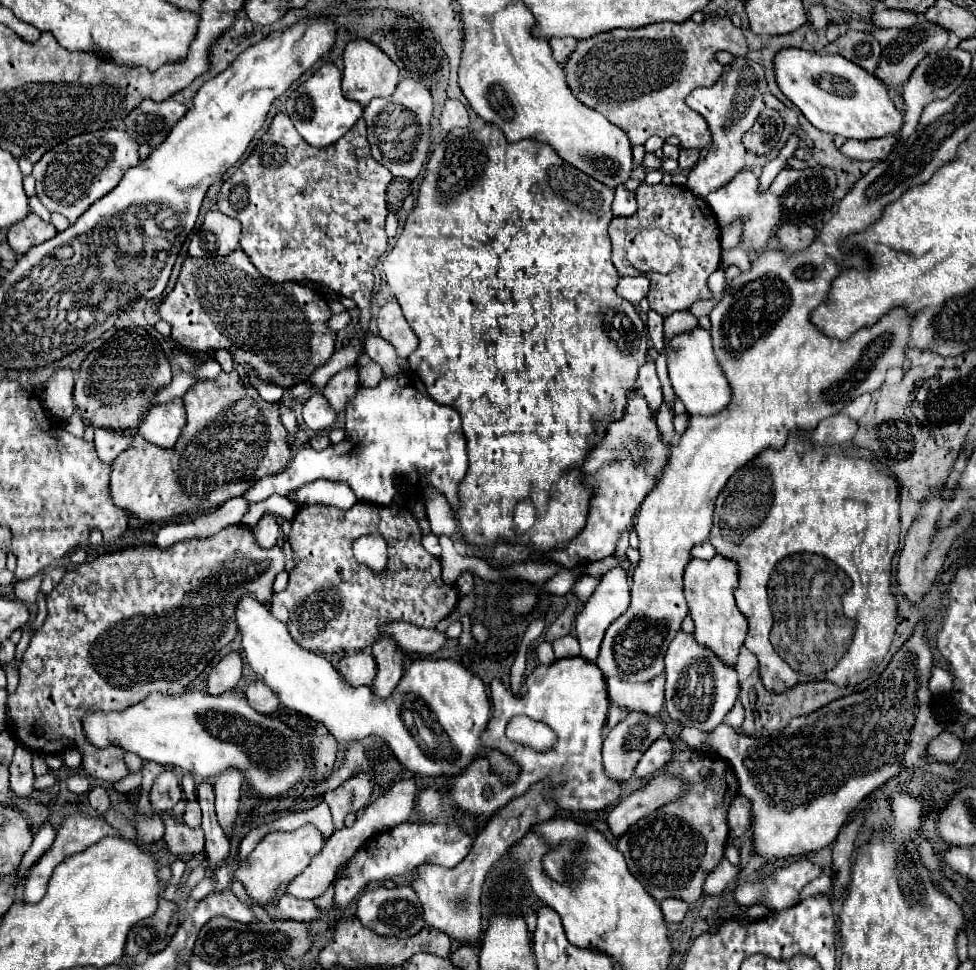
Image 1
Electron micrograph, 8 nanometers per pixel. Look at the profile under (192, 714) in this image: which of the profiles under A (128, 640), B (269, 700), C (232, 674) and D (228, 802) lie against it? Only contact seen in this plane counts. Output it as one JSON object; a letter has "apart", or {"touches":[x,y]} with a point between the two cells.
{"A":{"touches":[118,710]},"B":{"touches":[253,707]},"C":{"touches":[220,694]},"D":{"touches":[229,770]}}

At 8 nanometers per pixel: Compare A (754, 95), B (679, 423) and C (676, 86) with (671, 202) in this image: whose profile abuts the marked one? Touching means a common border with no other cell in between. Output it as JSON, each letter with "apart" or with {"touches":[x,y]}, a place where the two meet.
{"A":{"touches":[694,193]},"B":"apart","C":"apart"}

